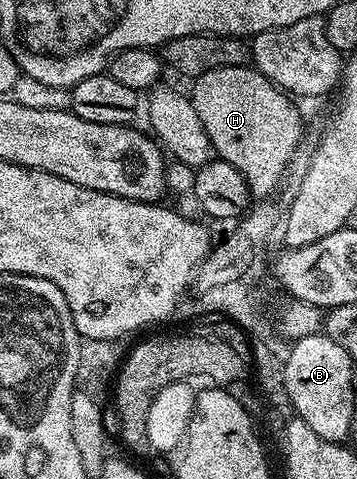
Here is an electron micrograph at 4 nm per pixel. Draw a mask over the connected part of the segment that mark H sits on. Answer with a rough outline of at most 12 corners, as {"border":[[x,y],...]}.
{"border":[[252,66],[207,70],[191,99],[216,159],[253,198],[301,144],[294,97]]}

